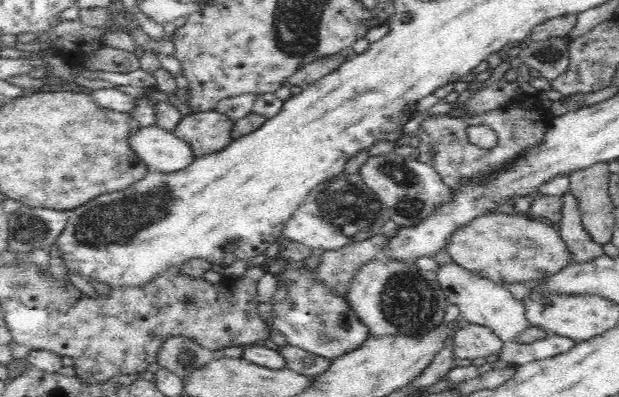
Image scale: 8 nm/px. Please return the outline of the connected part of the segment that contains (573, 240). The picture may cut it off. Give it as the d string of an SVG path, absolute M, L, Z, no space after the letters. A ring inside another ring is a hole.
M571 192L561 194L560 197L563 202L560 234L571 252L571 261L581 263L603 255L603 245L593 241L581 221L577 198Z

